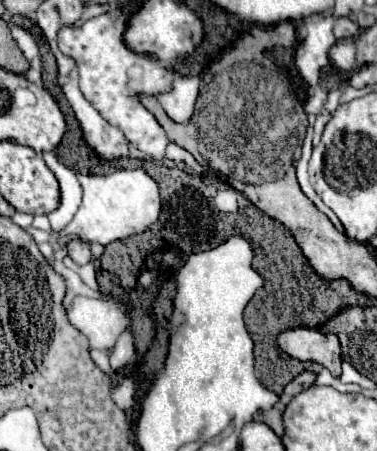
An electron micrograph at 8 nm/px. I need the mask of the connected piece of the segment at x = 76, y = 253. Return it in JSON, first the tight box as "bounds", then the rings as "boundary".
{"bounds":[66,242,92,264],"boundary":[[[70,242],[66,246],[68,250],[68,256],[76,262],[76,264],[88,264],[90,258],[92,258],[92,252],[90,252],[90,246],[86,242]]]}

